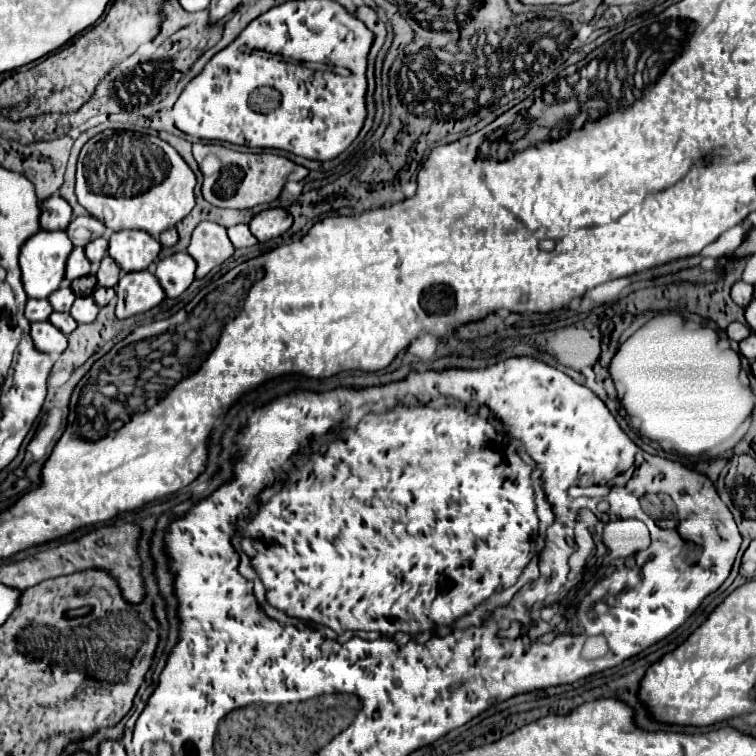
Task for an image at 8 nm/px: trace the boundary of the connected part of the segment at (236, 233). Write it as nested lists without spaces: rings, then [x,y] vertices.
[[[238,224],[238,226],[228,228],[228,238],[234,242],[234,248],[246,248],[246,246],[256,244],[256,238],[252,236],[252,232],[246,224]]]

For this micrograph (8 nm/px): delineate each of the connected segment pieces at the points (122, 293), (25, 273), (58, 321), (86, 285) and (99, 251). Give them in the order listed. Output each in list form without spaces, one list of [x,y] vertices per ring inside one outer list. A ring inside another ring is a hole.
[[[148,270],[122,274],[114,290],[118,298],[118,304],[116,304],[118,318],[130,318],[130,316],[142,314],[158,306],[166,298],[164,290],[160,288],[160,282]]]
[[[48,230],[36,232],[22,244],[20,270],[22,270],[22,282],[24,282],[24,290],[28,298],[48,298],[56,288],[60,288],[60,282],[64,280],[66,260],[72,248],[74,246],[68,240],[66,232],[48,232]]]
[[[52,312],[50,314],[50,322],[58,328],[58,330],[62,330],[66,336],[68,334],[72,334],[74,330],[76,330],[76,320],[70,316],[70,314],[66,314],[66,312]]]
[[[92,274],[82,276],[72,282],[72,290],[76,296],[92,296],[96,286],[98,286],[98,282],[96,282],[96,276],[92,276]]]
[[[96,238],[96,240],[88,242],[88,246],[84,248],[84,252],[86,252],[86,258],[88,258],[90,264],[92,264],[92,270],[98,268],[98,264],[100,264],[100,260],[104,258],[106,250],[108,250],[108,240],[106,240],[106,238]]]

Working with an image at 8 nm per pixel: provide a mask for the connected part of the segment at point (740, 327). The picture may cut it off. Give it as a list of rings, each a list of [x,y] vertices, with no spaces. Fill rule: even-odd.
[[[732,322],[732,324],[726,328],[726,334],[728,334],[728,338],[730,338],[730,340],[736,340],[736,342],[740,342],[740,340],[748,338],[750,330],[748,330],[748,326],[746,326],[746,324]]]

